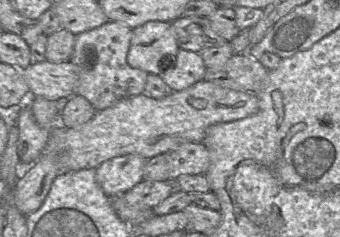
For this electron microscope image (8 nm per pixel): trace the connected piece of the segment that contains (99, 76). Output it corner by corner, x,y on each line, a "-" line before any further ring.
107,23
75,35
70,61
79,70
77,95
86,98
97,111
113,106
125,98
143,94
148,73
132,68
127,62
132,29
123,23

